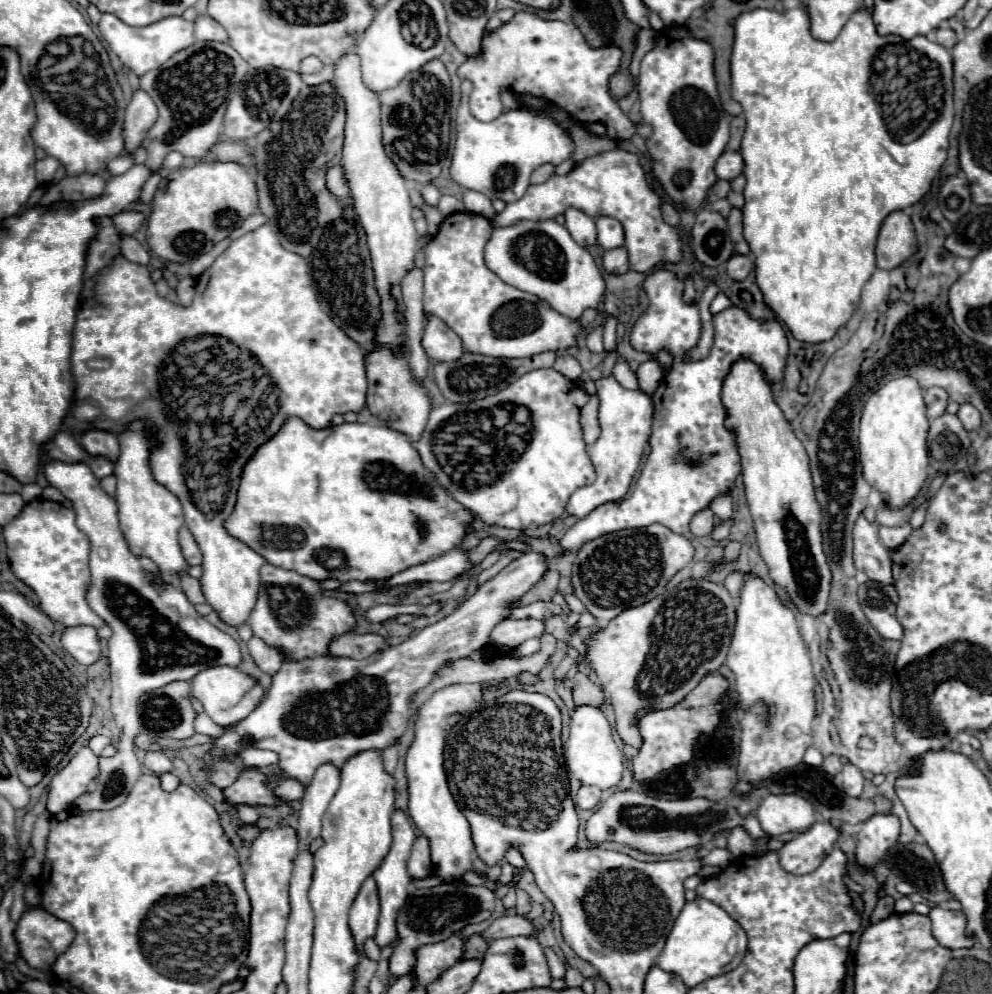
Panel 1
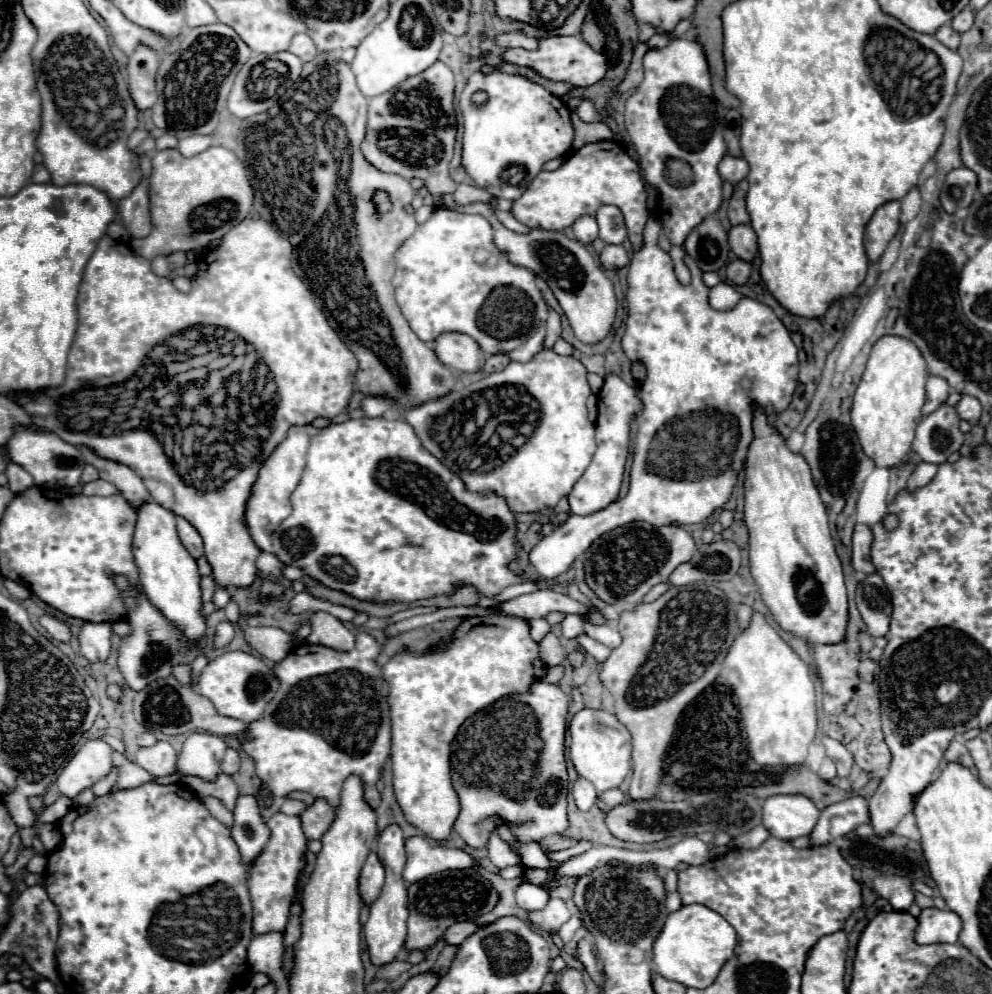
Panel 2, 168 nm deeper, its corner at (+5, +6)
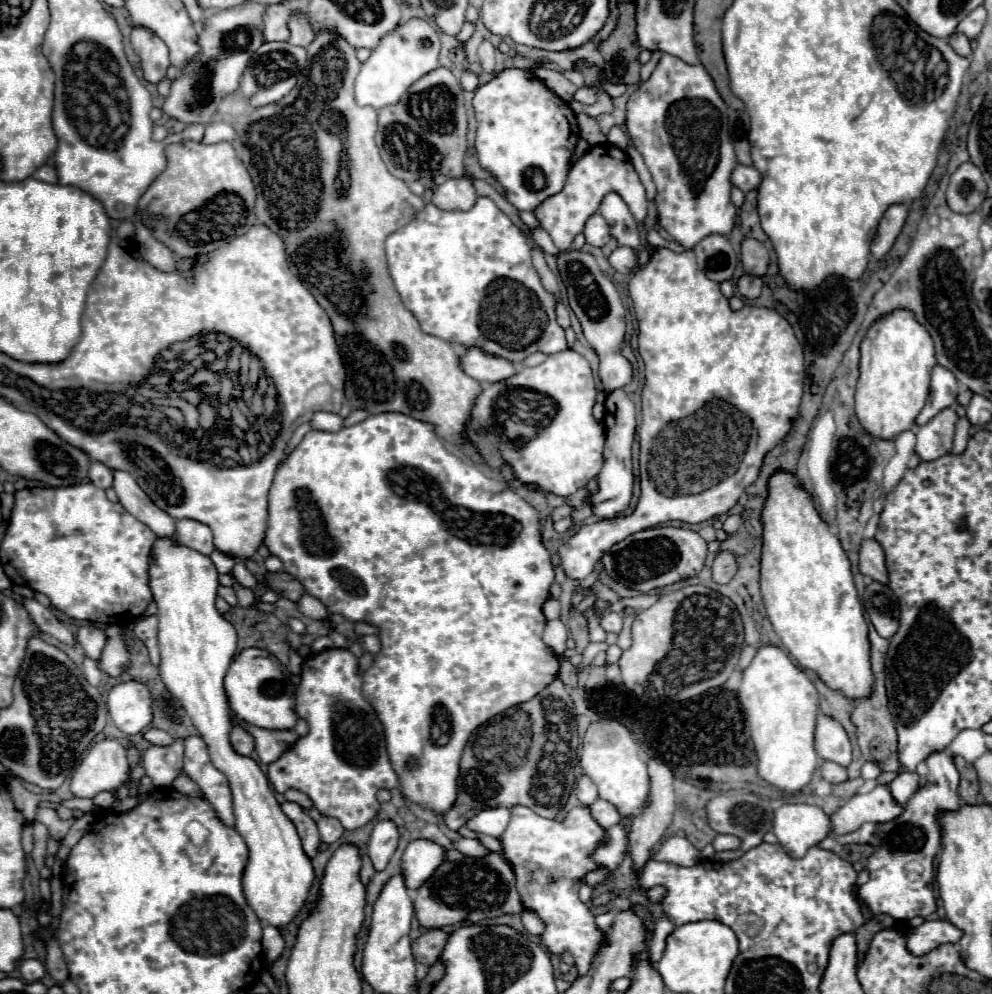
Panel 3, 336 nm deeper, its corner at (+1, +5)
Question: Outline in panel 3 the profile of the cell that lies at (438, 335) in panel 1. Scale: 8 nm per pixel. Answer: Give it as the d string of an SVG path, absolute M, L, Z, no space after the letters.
M476 346L466 348L466 354L460 358L462 360L462 370L476 378L478 382L502 382L504 378L510 378L516 374L516 366L500 356L492 356Z

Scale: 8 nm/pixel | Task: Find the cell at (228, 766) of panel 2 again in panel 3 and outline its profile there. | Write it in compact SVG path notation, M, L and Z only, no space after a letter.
M234 726L232 732L230 732L230 742L234 746L234 750L238 754L244 754L244 756L250 756L252 750L254 750L254 738L252 734L248 734L246 728L242 726Z

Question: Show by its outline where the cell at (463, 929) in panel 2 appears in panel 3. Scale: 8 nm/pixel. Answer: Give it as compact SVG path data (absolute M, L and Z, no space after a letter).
M428 930L428 932L420 934L412 942L414 958L426 966L432 966L438 960L438 956L446 944L446 938L448 938L448 934L442 930Z

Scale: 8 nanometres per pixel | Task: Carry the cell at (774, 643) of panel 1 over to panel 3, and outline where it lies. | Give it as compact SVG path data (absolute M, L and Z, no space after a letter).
M762 646L750 666L744 670L738 698L744 706L750 738L758 758L758 776L784 794L806 788L818 766L814 750L814 726L818 708L818 690L778 646Z

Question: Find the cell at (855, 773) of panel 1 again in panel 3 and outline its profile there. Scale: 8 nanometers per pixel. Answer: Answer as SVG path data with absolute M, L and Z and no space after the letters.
M826 714L818 716L814 730L814 748L824 760L848 766L852 760L852 742L842 724Z

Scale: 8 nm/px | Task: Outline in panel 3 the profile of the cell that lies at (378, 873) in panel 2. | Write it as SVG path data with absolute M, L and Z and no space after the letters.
M378 820L368 840L368 856L376 870L384 870L398 846L398 826L392 820Z

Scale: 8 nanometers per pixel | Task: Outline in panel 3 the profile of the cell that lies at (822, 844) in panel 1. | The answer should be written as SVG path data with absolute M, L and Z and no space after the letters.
M884 784L868 794L852 796L832 814L832 826L836 834L848 834L864 822L890 822L900 816L900 810L904 810L904 806L892 798L888 784Z

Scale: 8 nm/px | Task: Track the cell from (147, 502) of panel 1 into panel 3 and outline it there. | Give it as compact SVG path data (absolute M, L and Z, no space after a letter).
M158 538L152 550L152 562L150 562L150 588L154 592L154 600L158 604L158 646L160 646L160 678L170 690L174 698L182 704L182 708L188 712L192 724L200 732L202 740L208 746L212 764L228 778L232 788L232 800L234 800L234 816L236 816L236 832L246 840L246 846L250 850L250 860L244 870L244 896L248 898L248 904L256 912L256 916L274 928L288 926L304 906L312 882L314 882L314 868L310 858L306 856L300 836L296 832L296 826L292 820L282 812L278 800L274 798L274 790L258 766L256 760L250 756L236 754L236 750L230 744L230 730L234 714L228 704L228 696L224 690L224 676L230 668L230 662L236 654L236 628L216 610L216 592L218 592L218 572L212 564L212 560L196 550L186 548L184 544L176 542L174 538Z

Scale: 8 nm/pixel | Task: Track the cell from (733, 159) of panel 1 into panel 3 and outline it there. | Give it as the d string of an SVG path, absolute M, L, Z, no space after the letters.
M738 164L732 172L732 184L740 188L744 194L750 190L756 190L762 182L762 174L754 166L742 166Z

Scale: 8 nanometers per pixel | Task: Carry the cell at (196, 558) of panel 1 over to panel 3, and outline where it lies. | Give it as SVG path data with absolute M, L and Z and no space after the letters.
M176 520L176 540L200 554L214 550L212 530L198 520Z

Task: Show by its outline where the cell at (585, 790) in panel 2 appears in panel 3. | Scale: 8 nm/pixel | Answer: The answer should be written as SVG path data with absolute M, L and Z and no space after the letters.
M580 776L578 778L578 784L576 784L576 796L580 800L580 804L584 806L590 806L598 800L598 790L596 790L596 784L588 778L588 776Z

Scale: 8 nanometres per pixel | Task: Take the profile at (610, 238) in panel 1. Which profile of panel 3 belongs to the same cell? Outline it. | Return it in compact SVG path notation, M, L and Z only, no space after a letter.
M608 192L602 198L598 212L606 218L606 222L610 226L610 234L618 240L620 246L638 248L642 244L642 238L638 232L638 222L634 220L628 204L616 192Z

